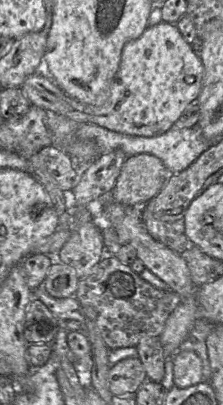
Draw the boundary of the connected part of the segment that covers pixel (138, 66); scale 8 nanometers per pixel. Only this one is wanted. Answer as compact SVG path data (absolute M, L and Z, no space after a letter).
M161 22L148 27L137 39L125 44L119 69L111 83L107 101L99 107L82 103L67 95L41 69L19 87L31 106L54 112L77 123L94 124L108 130L154 137L168 131L185 108L197 100L204 76L204 66L175 24Z

